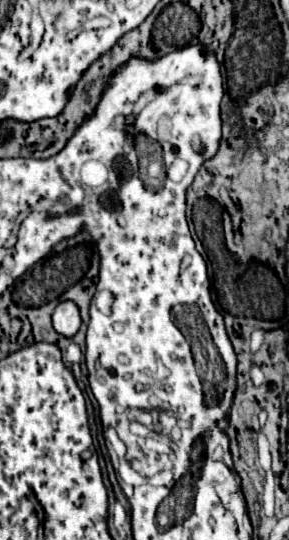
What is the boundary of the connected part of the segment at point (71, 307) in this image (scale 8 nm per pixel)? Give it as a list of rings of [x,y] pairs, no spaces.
[[[71,300],[59,302],[55,312],[53,312],[53,326],[63,336],[75,336],[79,326],[81,326],[79,306],[75,302],[71,302]]]

